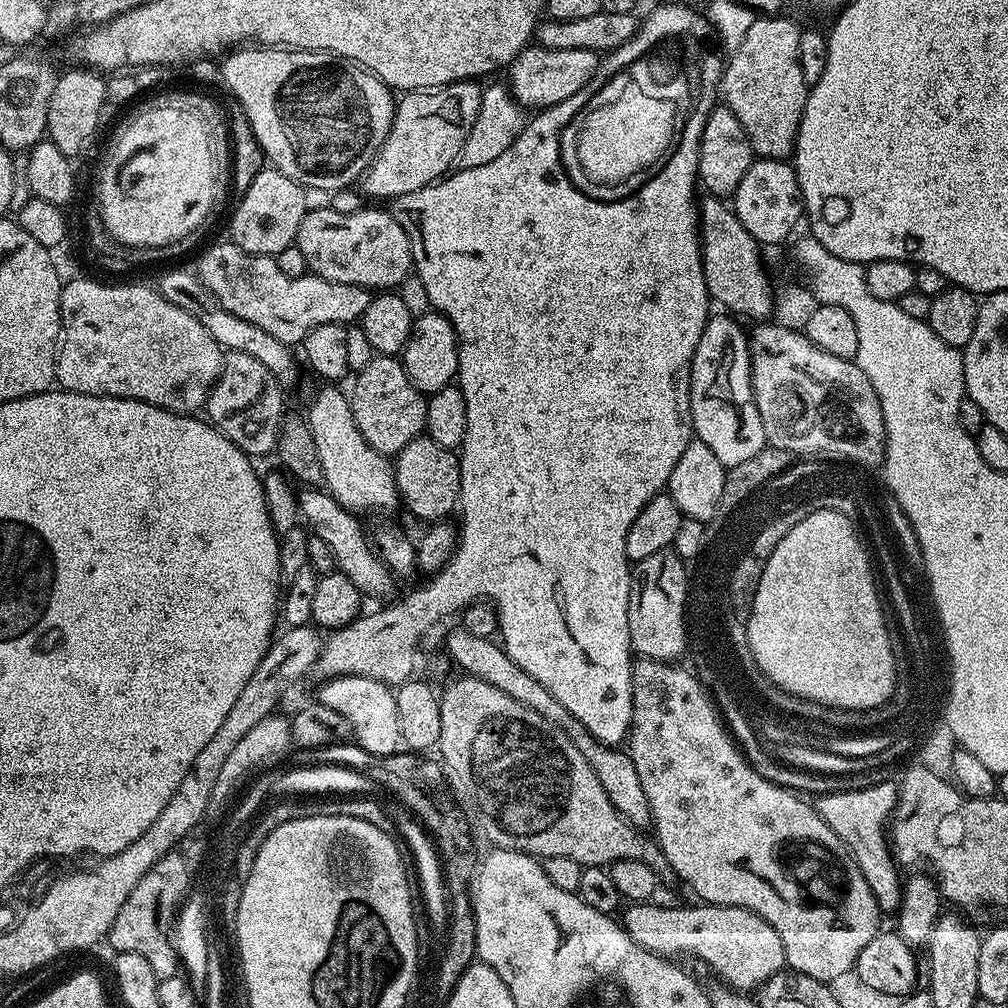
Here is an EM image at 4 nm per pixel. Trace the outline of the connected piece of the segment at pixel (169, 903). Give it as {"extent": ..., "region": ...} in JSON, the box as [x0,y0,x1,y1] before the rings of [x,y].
{"extent":[106,850,189,981],"region":[[[180,850],[166,853],[158,862],[154,862],[154,866],[150,866],[142,882],[138,882],[130,898],[126,898],[122,910],[118,910],[118,918],[114,918],[114,926],[110,926],[106,937],[107,943],[112,943],[111,951],[142,954],[160,981],[177,975],[178,953],[172,931],[178,909],[184,904],[189,892],[188,864],[183,854]]]}

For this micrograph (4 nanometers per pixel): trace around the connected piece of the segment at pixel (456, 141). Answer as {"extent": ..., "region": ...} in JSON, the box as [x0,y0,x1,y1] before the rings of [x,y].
{"extent":[358,80,482,202],"region":[[[459,80],[453,84],[443,84],[440,88],[418,88],[415,92],[403,93],[396,105],[390,134],[386,134],[382,146],[376,151],[372,165],[358,181],[359,191],[365,197],[377,196],[380,200],[392,202],[397,196],[414,194],[428,184],[434,184],[449,175],[459,161],[462,142],[466,142],[466,134],[470,134],[474,118],[478,118],[482,91],[481,85],[478,85],[476,80]]]}

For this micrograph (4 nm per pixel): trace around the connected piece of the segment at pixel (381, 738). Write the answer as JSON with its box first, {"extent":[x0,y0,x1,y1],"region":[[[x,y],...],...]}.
{"extent":[318,676,401,756],"region":[[[333,676],[323,683],[318,696],[319,704],[330,706],[330,710],[338,710],[338,714],[346,718],[355,743],[375,756],[393,756],[401,751],[396,694],[389,685],[366,676]]]}

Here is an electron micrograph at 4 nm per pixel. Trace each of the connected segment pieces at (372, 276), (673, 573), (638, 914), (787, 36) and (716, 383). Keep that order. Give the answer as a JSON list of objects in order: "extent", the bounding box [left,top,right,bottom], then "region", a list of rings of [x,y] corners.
[{"extent":[295,206,413,290],"region":[[[331,206],[313,207],[302,218],[302,226],[298,226],[295,245],[302,250],[308,263],[307,271],[330,282],[342,282],[350,286],[362,286],[369,290],[392,290],[403,282],[413,271],[412,247],[406,230],[396,221],[391,211],[380,208],[362,206],[356,212],[342,214]]]},{"extent":[628,548,689,662],"region":[[[671,548],[658,550],[658,554],[650,554],[650,558],[635,561],[630,582],[628,621],[632,651],[637,657],[676,662],[686,652],[689,647],[686,623],[689,579],[689,565]]]},{"extent":[622,902,785,994],"region":[[[632,902],[623,909],[622,923],[624,929],[647,952],[653,952],[665,958],[680,958],[676,956],[697,956],[714,975],[717,981],[723,982],[729,988],[745,994],[759,989],[770,977],[785,971],[782,938],[778,938],[778,930],[770,926],[758,914],[745,908],[722,906],[721,904],[697,903],[697,908],[663,908],[657,902]]]},{"extent":[722,16,810,160],"region":[[[778,16],[756,18],[749,23],[746,34],[742,38],[742,46],[727,57],[722,68],[722,100],[723,103],[742,122],[742,130],[746,130],[746,138],[750,142],[753,153],[766,160],[788,160],[796,151],[796,135],[802,122],[802,114],[806,110],[806,98],[810,87],[802,78],[802,66],[798,62],[798,38],[801,29],[793,20],[785,20]]]},{"extent":[688,314,766,470],"region":[[[728,314],[720,315],[724,316],[709,315],[706,326],[702,330],[702,338],[698,338],[698,346],[694,350],[692,359],[692,381],[688,384],[688,393],[690,394],[690,414],[695,439],[706,442],[706,446],[714,450],[718,462],[722,462],[722,466],[727,470],[753,460],[754,454],[758,454],[765,448],[766,441],[762,418],[758,414],[758,406],[752,393],[749,333],[740,329],[739,319]]]}]

